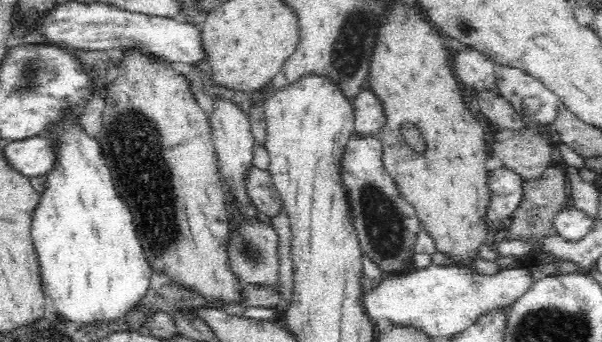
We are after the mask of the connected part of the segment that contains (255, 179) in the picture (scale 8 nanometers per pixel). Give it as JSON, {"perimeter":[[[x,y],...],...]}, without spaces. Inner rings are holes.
{"perimeter":[[[249,165],[244,174],[244,187],[257,210],[270,218],[279,214],[282,200],[268,169]]]}

